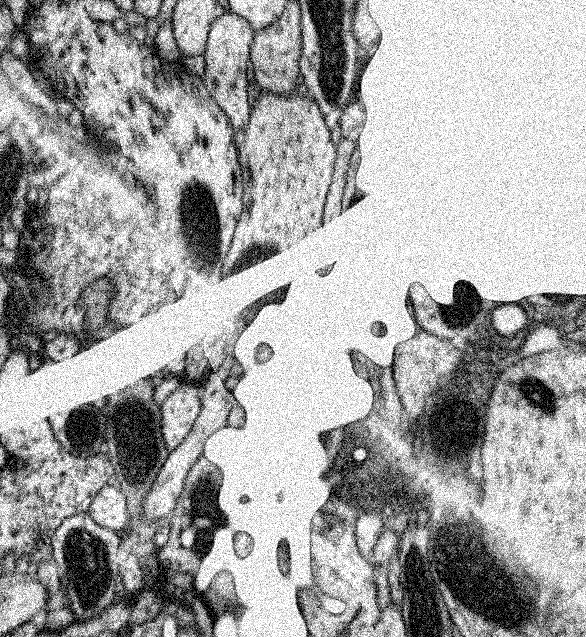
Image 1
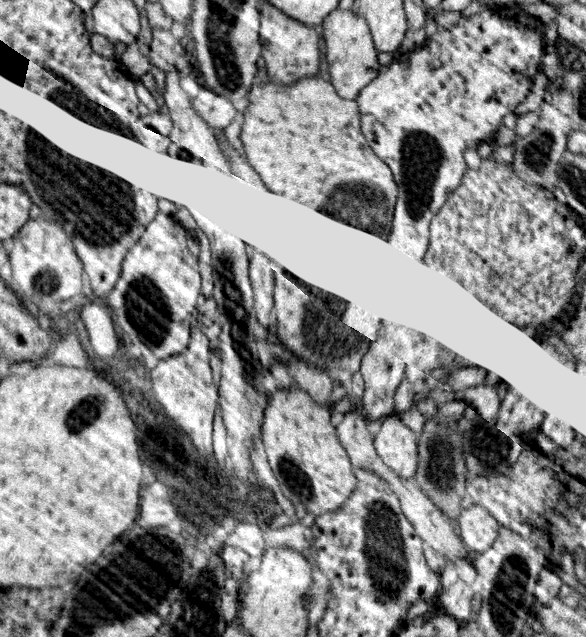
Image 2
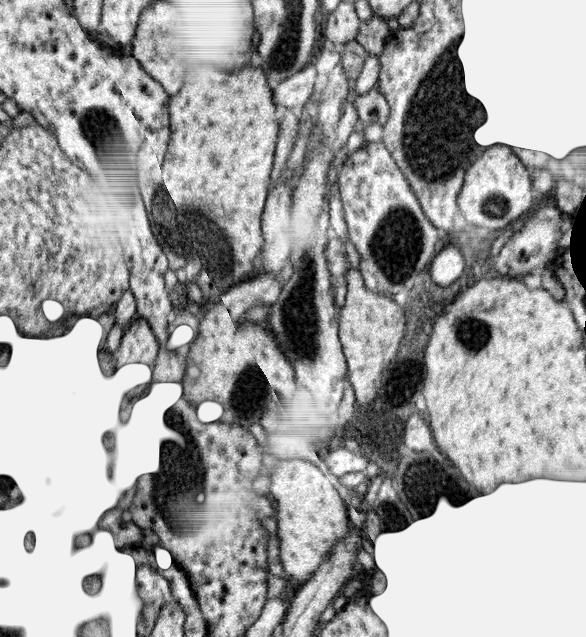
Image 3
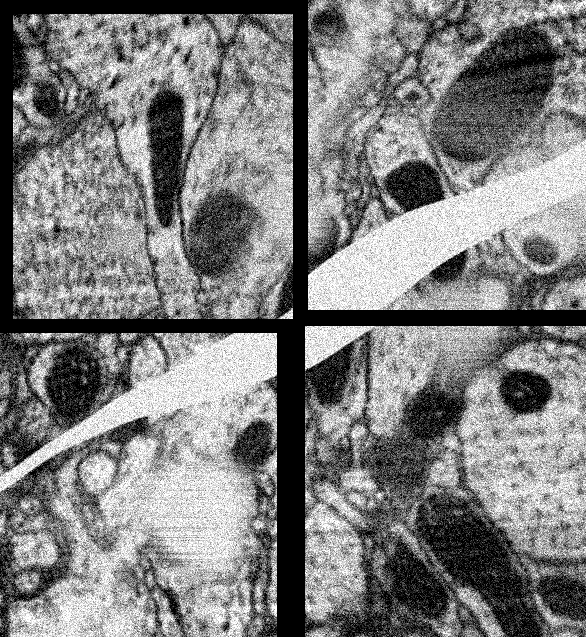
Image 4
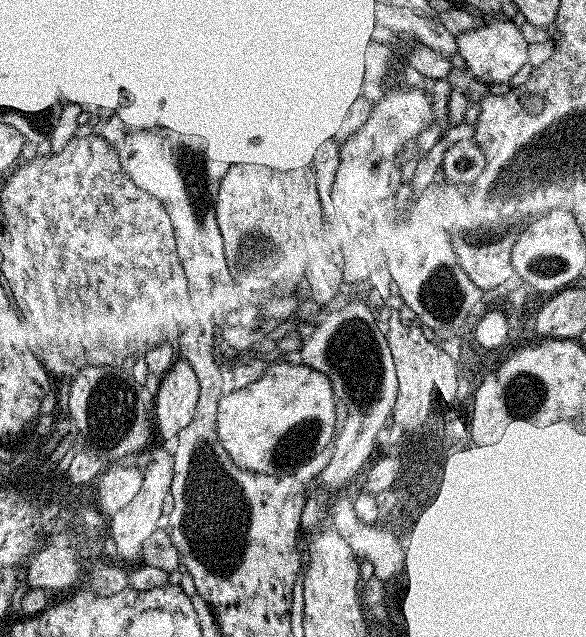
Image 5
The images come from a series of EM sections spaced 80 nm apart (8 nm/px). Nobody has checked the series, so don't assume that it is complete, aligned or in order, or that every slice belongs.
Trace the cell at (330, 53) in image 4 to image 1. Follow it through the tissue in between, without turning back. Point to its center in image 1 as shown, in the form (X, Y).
(354, 124)

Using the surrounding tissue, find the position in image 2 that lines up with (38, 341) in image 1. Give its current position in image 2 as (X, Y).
(538, 326)

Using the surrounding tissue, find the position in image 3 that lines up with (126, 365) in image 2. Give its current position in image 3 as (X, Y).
(425, 295)

